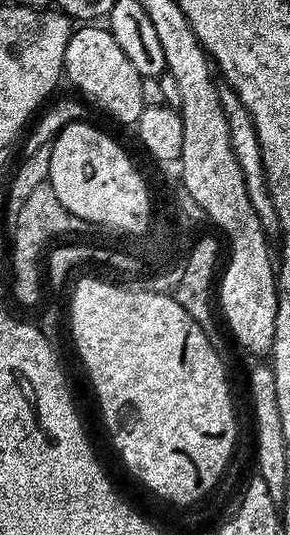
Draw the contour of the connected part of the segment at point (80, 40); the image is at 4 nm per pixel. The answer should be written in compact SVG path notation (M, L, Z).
M86 23L71 32L64 55L65 80L70 80L87 102L95 101L108 116L130 127L137 126L146 108L144 98L140 95L143 77L138 74L136 67L132 67L128 55L124 55L124 50L120 48L120 43L116 43L109 28L102 26L101 29L100 26L98 23Z

